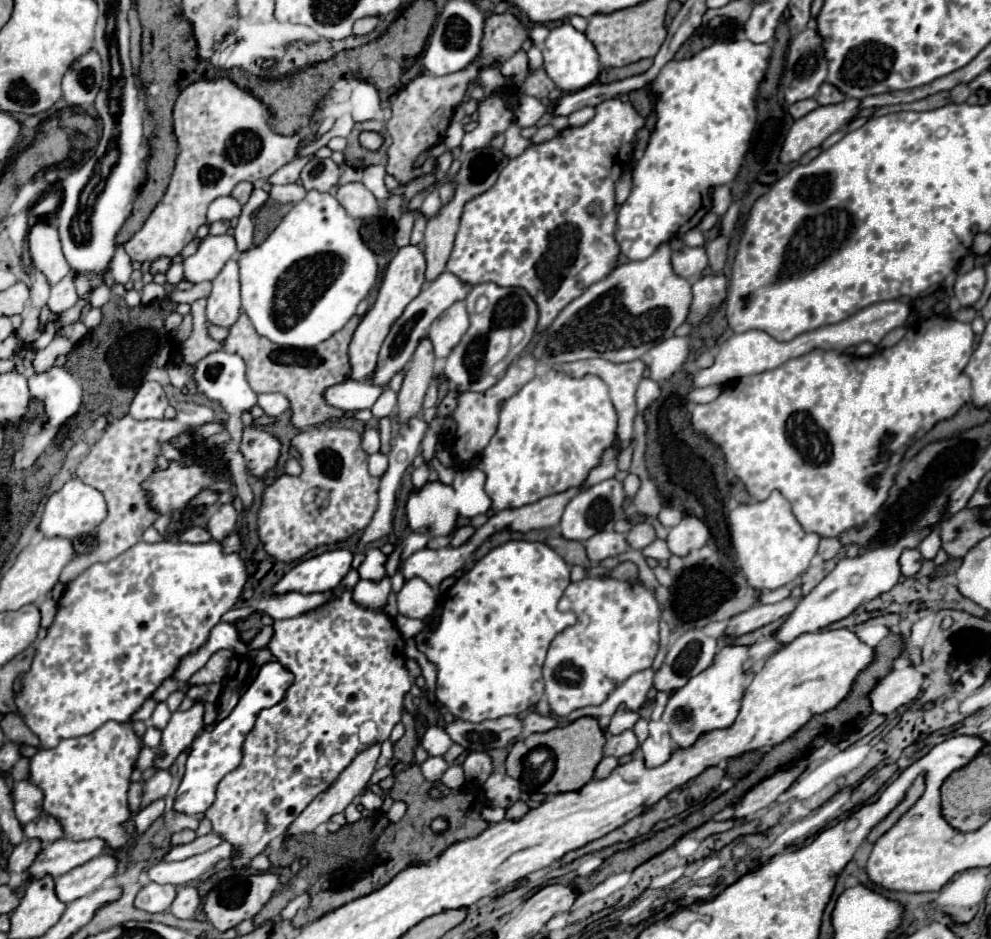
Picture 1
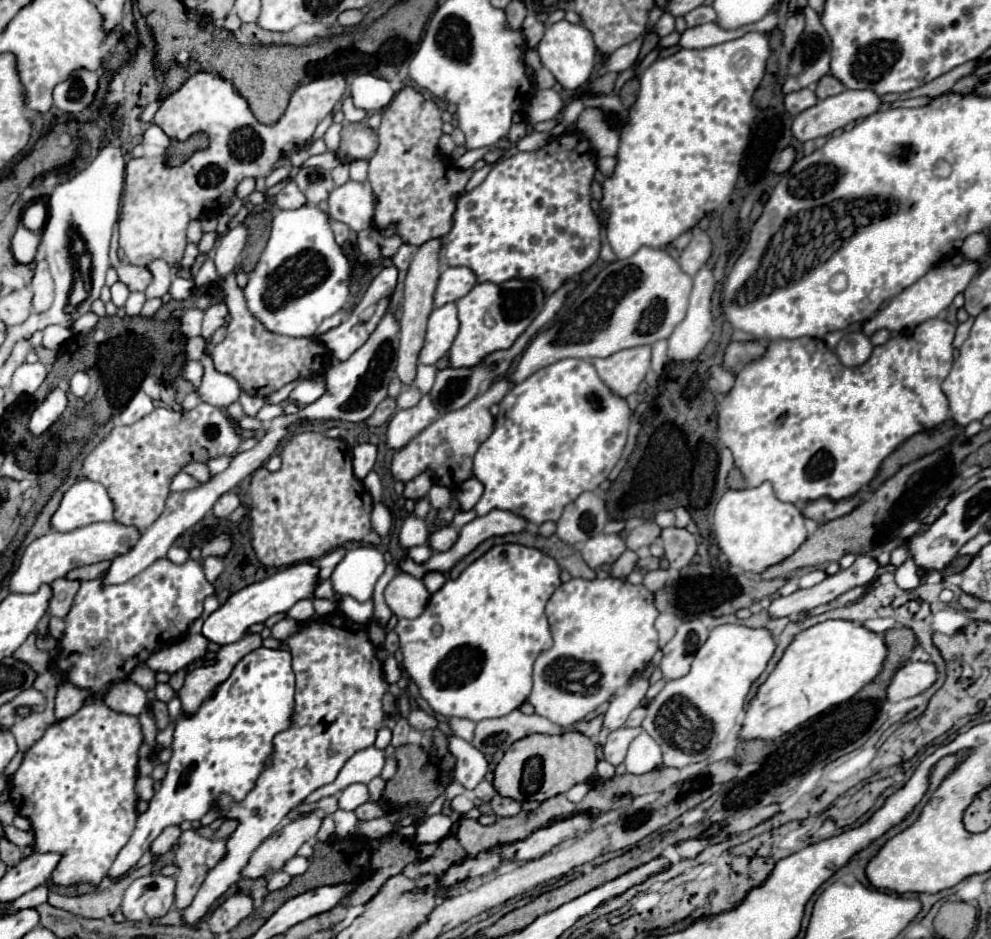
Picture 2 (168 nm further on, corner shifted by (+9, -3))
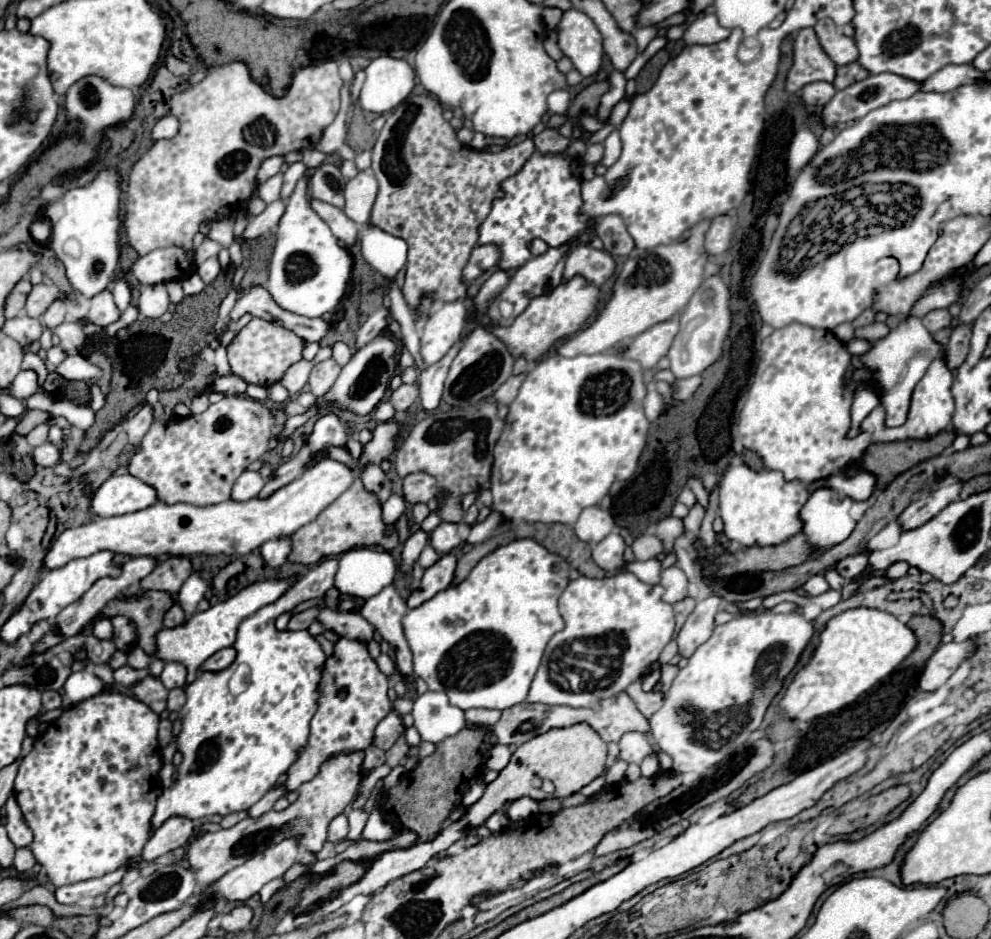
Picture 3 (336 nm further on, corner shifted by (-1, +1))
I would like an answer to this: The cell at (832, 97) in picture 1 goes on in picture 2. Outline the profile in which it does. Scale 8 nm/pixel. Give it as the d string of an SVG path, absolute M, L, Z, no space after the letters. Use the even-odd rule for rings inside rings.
M825 75L825 77L821 77L821 81L817 83L817 89L815 89L815 93L817 93L819 99L837 95L837 93L841 93L841 91L845 91L845 85L843 85L839 79L835 79L833 75Z

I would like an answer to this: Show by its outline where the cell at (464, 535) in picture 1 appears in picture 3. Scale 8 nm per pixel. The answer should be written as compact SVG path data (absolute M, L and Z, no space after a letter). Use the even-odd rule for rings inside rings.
M441 523L433 533L431 533L431 547L437 553L449 553L461 545L461 539L457 535L457 525L455 523Z

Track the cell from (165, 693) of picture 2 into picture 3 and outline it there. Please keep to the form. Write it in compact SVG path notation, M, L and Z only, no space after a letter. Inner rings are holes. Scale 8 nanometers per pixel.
M165 663L165 669L159 679L167 689L175 689L175 687L185 687L185 677L187 669L181 663Z

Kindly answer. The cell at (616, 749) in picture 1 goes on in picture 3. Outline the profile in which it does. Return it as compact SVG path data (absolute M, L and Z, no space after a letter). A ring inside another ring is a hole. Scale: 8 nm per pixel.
M627 733L619 741L619 759L627 763L641 763L649 753L655 753L655 747L647 741L643 733Z

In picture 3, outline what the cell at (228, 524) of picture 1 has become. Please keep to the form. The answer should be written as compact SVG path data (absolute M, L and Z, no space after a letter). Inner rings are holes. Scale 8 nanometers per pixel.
M243 471L241 477L235 481L233 489L231 489L231 499L233 501L249 501L253 497L259 495L261 487L263 487L263 477L255 471Z

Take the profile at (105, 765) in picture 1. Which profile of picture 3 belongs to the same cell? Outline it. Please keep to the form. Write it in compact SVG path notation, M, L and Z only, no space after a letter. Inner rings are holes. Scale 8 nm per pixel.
M99 693L73 705L69 711L63 711L61 717L51 721L35 739L31 753L19 765L15 799L25 823L33 831L29 849L55 887L103 877L143 851L151 829L149 819L155 811L157 795L163 789L157 775L161 769L157 727L159 715L135 697L123 693Z

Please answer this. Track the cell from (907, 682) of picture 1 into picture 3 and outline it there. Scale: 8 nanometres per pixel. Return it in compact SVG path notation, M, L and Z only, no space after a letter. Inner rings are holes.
M963 641L963 643L947 643L941 645L935 655L927 661L927 667L923 669L923 675L919 675L919 689L923 691L935 691L941 685L947 683L947 679L953 675L953 671L973 655L975 645L973 641Z

